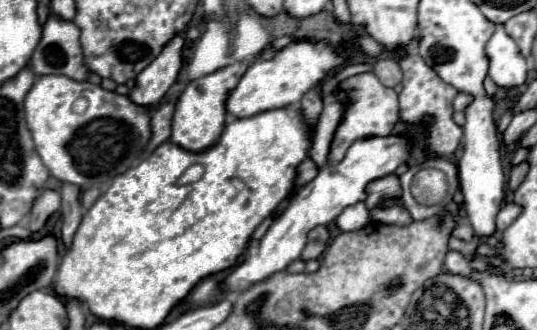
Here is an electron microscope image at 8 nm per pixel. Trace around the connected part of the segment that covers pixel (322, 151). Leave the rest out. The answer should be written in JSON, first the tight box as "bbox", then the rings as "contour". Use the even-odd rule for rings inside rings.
{"bbox":[309,64,374,169],"contour":[[[351,64],[335,75],[328,76],[322,83],[323,111],[319,117],[313,137],[313,145],[309,153],[318,169],[327,164],[330,143],[343,112],[342,105],[333,94],[335,85],[346,77],[349,78],[373,70],[374,67],[371,64]]]}

